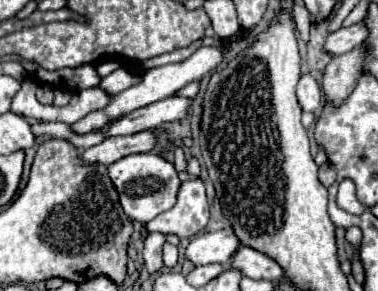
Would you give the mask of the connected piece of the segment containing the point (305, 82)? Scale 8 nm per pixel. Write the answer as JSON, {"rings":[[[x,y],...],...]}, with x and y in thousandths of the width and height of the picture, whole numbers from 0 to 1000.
{"rings":[[[804,254],[788,282],[788,302],[783,302],[783,330],[788,330],[788,351],[794,351],[794,371],[804,385],[836,385],[847,364],[852,364],[852,316],[847,316],[847,296],[841,282],[820,261],[820,254]]]}

